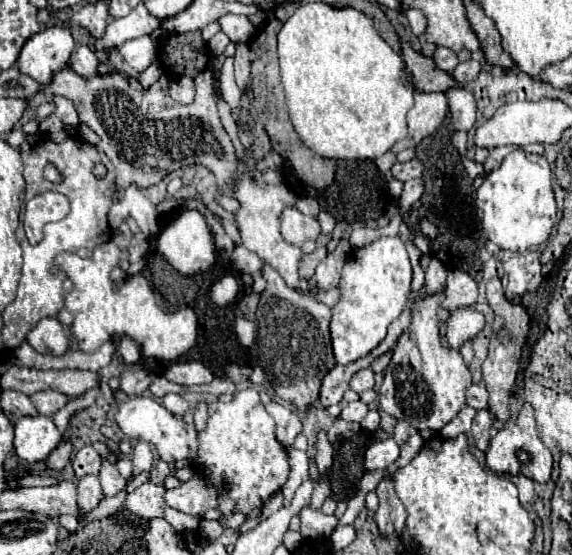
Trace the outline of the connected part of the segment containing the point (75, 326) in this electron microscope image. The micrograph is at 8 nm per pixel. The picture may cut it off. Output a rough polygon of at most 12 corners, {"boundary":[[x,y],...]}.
{"boundary":[[114,242],[60,254],[64,308],[82,352],[130,336],[176,360],[198,336],[192,308],[164,312],[142,274],[110,278]]}

